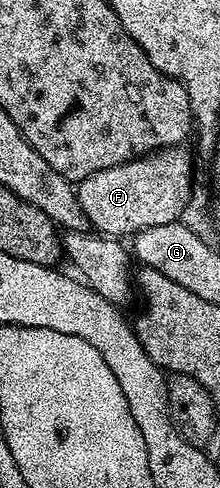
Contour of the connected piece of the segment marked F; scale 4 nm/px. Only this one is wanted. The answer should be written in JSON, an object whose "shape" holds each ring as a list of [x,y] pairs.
{"shape":[[[181,145],[165,147],[162,151],[152,151],[151,154],[143,155],[139,159],[111,165],[111,169],[99,169],[99,173],[91,173],[91,177],[80,180],[75,190],[79,205],[83,205],[85,223],[94,232],[106,237],[132,237],[155,225],[178,222],[184,216],[181,214],[193,195],[193,159],[185,149]]]}

